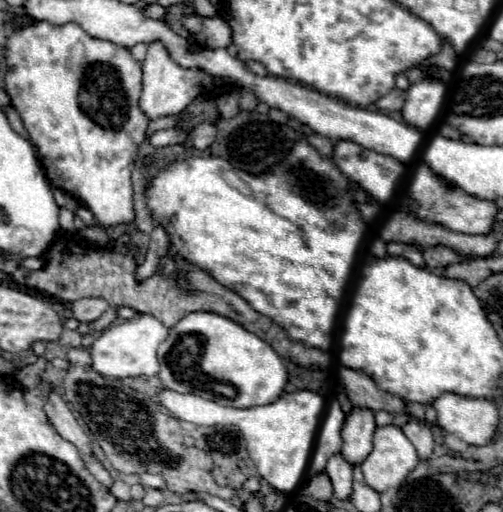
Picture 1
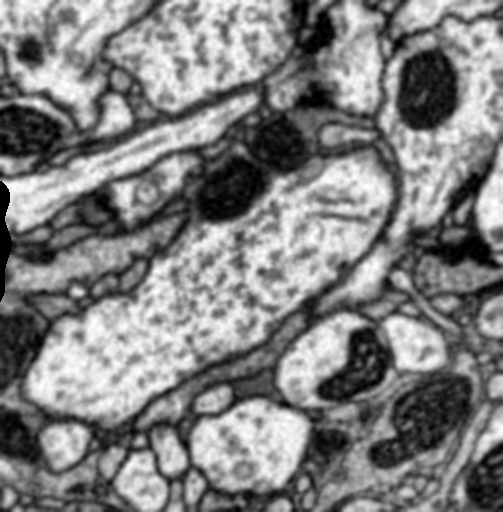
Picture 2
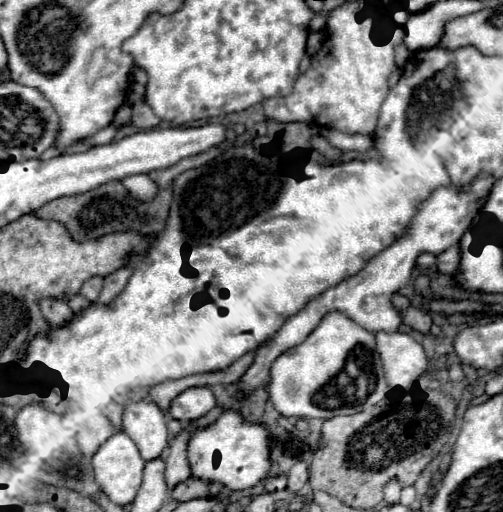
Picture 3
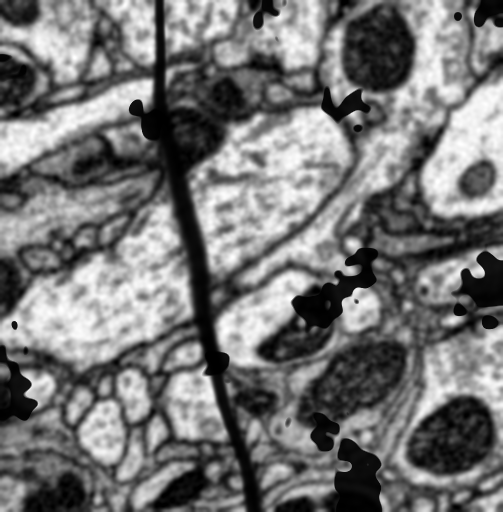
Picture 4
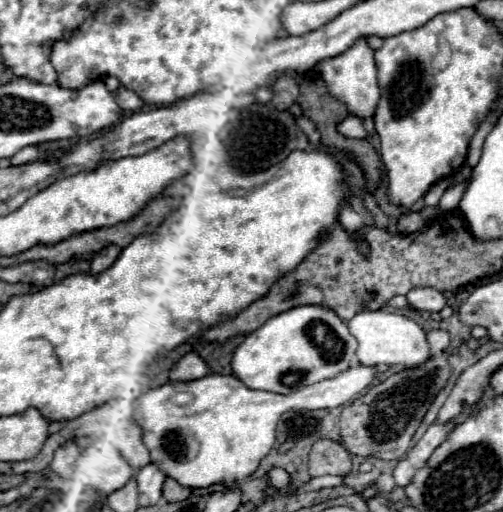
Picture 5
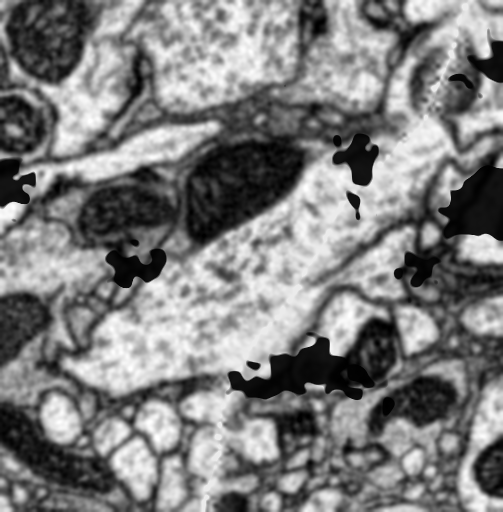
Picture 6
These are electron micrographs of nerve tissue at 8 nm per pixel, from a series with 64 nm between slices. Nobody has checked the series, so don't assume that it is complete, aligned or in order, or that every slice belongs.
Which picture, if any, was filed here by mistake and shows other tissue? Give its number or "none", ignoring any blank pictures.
none

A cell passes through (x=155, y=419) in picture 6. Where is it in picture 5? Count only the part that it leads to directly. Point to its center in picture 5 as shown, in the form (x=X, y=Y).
(x=128, y=433)

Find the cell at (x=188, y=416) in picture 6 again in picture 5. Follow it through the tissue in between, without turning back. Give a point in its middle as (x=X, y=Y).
(x=192, y=367)

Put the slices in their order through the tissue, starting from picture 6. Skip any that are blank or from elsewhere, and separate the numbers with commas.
6, 3, 4, 2, 1, 5

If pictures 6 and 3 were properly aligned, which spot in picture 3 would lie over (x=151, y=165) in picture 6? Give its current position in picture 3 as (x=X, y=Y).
(x=144, y=170)

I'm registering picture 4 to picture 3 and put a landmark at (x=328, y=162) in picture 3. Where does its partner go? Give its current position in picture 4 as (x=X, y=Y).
(x=274, y=102)

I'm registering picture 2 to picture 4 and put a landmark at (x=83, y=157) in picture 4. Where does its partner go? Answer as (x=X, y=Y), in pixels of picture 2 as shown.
(x=102, y=207)

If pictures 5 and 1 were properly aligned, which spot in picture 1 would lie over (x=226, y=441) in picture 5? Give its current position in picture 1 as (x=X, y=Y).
(x=295, y=456)

